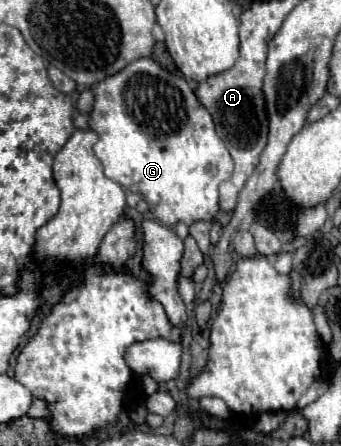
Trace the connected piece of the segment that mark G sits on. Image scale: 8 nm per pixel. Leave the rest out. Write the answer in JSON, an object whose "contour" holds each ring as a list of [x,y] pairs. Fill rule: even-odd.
{"contour":[[[150,57],[136,61],[138,63],[130,63],[124,71],[112,75],[112,79],[104,79],[104,83],[90,87],[94,93],[94,107],[88,127],[100,135],[94,143],[94,153],[104,165],[104,175],[120,183],[126,191],[140,193],[150,213],[168,227],[174,227],[178,221],[186,225],[212,221],[218,213],[218,187],[222,181],[230,179],[234,169],[232,157],[224,141],[216,135],[212,115],[200,105],[188,81],[152,63],[154,59]]]}

